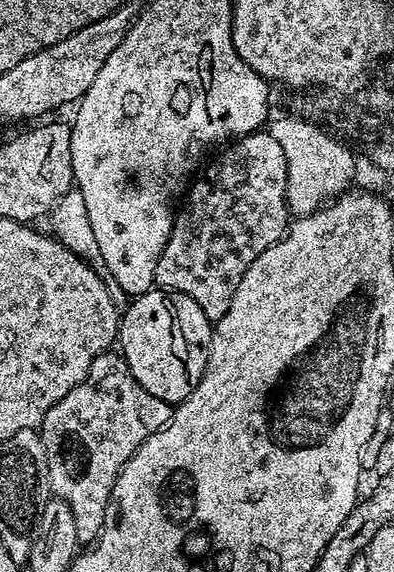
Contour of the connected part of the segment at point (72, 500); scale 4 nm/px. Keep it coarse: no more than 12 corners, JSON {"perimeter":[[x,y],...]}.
{"perimeter":[[101,353],[44,415],[48,489],[93,543],[172,406]]}

